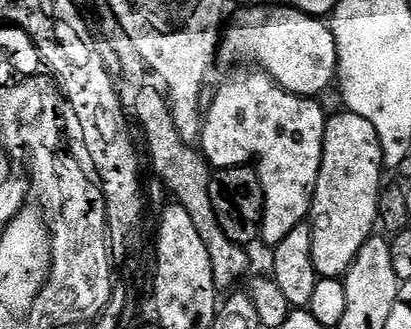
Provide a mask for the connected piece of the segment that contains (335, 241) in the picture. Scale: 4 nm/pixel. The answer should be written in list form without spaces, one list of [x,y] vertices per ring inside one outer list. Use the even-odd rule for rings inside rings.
[[[348,111],[329,117],[325,127],[321,171],[317,175],[317,187],[313,191],[309,214],[309,224],[313,235],[313,267],[320,278],[342,278],[353,263],[353,259],[357,259],[357,251],[361,251],[363,244],[376,232],[381,190],[385,185],[383,173],[385,173],[385,166],[381,142],[372,123]]]

